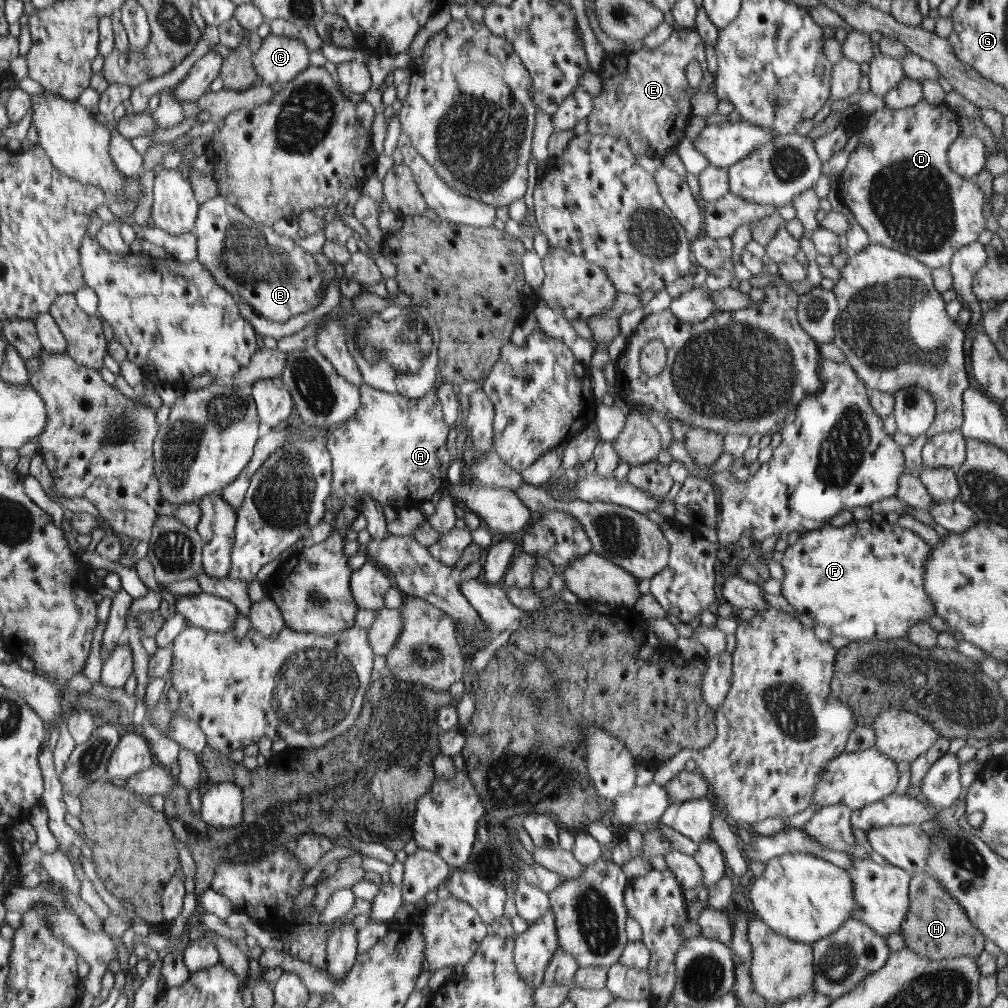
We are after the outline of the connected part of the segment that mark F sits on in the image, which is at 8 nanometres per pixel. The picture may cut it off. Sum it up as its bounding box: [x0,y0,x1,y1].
[781,519,937,642]

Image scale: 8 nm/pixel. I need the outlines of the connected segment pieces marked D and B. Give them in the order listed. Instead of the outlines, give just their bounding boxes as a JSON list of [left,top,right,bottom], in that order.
[[838,99,989,270],[193,195,323,323]]

